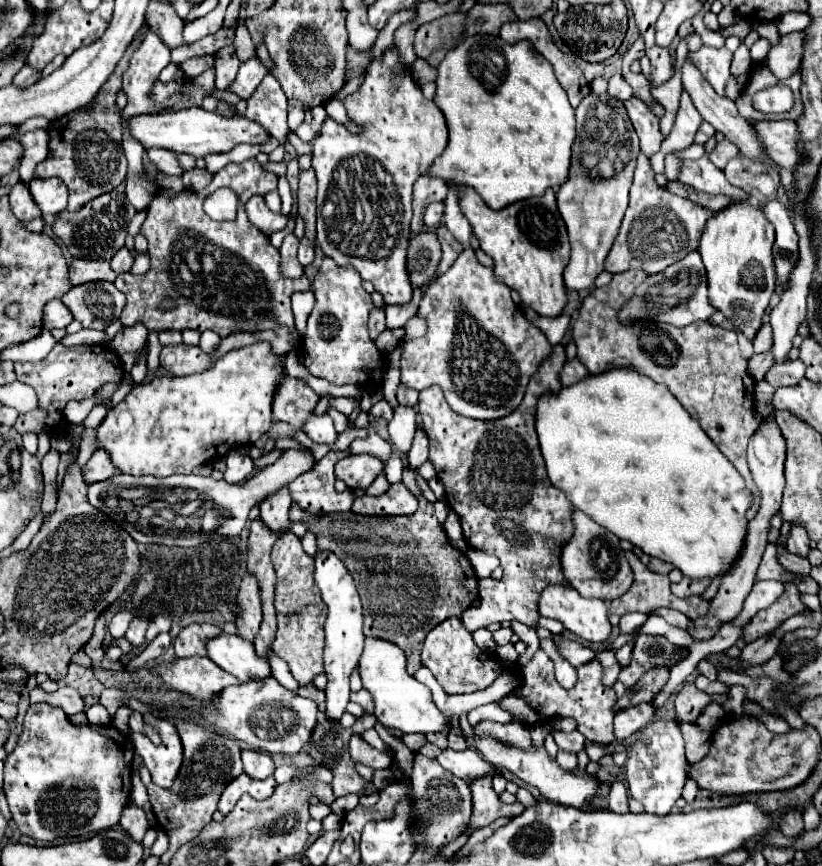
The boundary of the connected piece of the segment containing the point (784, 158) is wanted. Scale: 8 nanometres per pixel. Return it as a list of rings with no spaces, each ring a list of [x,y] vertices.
[[[762,121],[752,123],[758,137],[768,151],[768,155],[784,169],[796,171],[798,161],[802,159],[802,151],[798,151],[798,125],[796,121]]]

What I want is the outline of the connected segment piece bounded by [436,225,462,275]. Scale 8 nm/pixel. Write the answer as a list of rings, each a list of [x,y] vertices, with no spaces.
[[[440,225],[440,227],[436,229],[436,235],[438,235],[438,241],[440,241],[440,245],[442,245],[442,259],[440,259],[440,263],[438,263],[436,275],[442,275],[442,273],[446,273],[446,271],[452,267],[452,263],[456,261],[456,257],[462,253],[462,245],[460,245],[458,239],[446,229],[446,225]]]

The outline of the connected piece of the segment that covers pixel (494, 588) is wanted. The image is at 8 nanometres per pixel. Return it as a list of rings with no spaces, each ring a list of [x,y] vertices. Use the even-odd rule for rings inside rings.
[[[556,345],[554,355],[528,383],[518,411],[506,419],[474,421],[450,411],[442,389],[428,387],[420,393],[422,427],[430,439],[430,461],[446,491],[446,503],[458,513],[464,539],[470,547],[494,553],[500,559],[504,577],[496,585],[480,585],[480,605],[462,613],[464,627],[476,631],[490,623],[508,619],[538,627],[538,599],[548,585],[566,585],[560,567],[562,545],[574,535],[572,503],[558,491],[544,467],[538,445],[534,407],[546,393],[560,391],[560,371],[566,361],[564,347]]]

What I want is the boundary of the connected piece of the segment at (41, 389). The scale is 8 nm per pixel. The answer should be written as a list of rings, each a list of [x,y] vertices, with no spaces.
[[[56,343],[46,359],[36,362],[15,363],[16,378],[36,389],[38,407],[42,407],[46,415],[46,427],[52,433],[64,433],[64,407],[72,399],[92,397],[106,383],[120,383],[122,365],[118,363],[118,355],[106,345],[76,345],[66,347]]]

